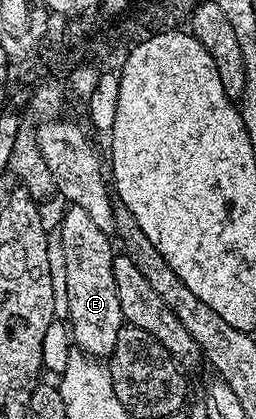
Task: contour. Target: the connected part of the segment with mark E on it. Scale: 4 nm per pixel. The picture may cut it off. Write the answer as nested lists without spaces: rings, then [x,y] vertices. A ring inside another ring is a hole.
[[[74,205],[60,218],[58,240],[66,260],[66,296],[68,297],[67,325],[71,341],[85,354],[97,360],[107,359],[118,344],[118,332],[126,324],[122,308],[118,308],[118,290],[114,288],[112,272],[113,239],[90,220],[90,215]]]

